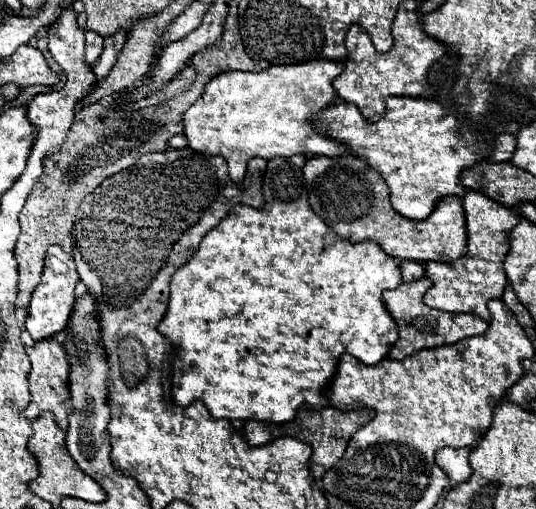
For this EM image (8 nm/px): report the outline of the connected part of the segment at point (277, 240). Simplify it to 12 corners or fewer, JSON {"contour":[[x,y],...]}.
{"contour":[[271,158],[171,278],[173,402],[289,422],[399,338],[375,240]]}

